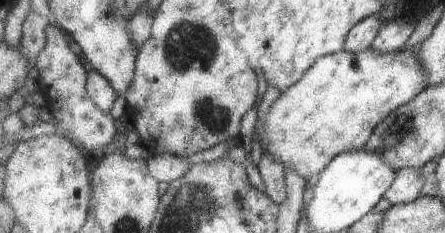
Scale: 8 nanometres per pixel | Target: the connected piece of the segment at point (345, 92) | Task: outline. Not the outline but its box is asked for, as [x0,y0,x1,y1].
[261,47,429,183]

